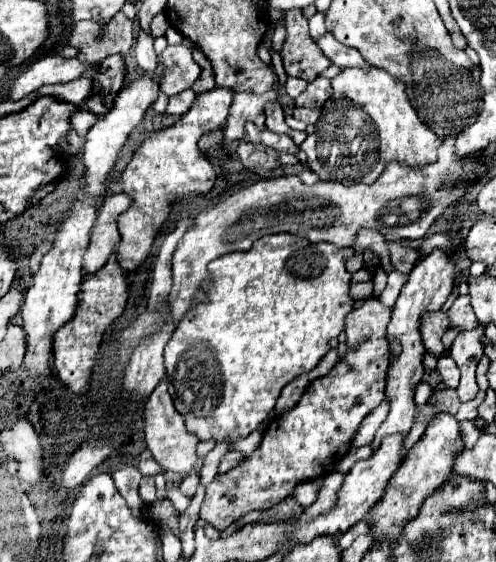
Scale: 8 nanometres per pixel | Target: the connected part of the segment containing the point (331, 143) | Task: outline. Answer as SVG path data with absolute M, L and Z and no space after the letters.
M343 68L337 78L331 80L333 98L323 106L321 118L315 124L315 134L307 136L301 144L301 150L307 154L309 168L325 182L341 182L345 186L353 184L373 184L379 174L385 170L389 162L403 162L411 168L421 168L433 164L437 160L437 148L443 144L445 136L437 136L429 130L419 116L415 114L409 98L405 94L405 86L391 78L381 68Z

